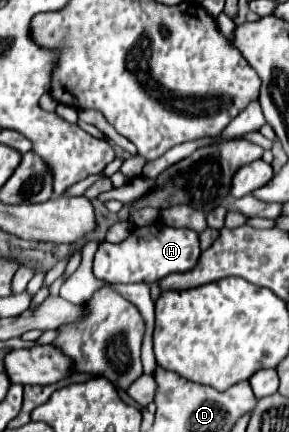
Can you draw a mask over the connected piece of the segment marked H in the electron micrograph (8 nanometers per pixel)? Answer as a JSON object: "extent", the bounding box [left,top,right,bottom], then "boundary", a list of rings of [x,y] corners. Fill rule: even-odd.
{"extent":[93,223,201,283],"boundary":[[[151,223],[147,227],[133,227],[129,237],[121,243],[103,241],[93,257],[93,275],[105,283],[155,283],[171,273],[183,273],[197,265],[201,255],[199,235],[187,227],[169,227],[165,223]]]}

